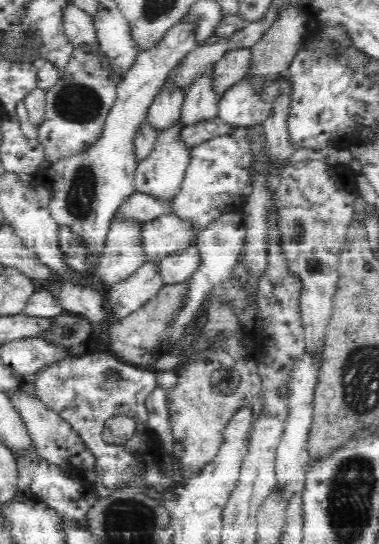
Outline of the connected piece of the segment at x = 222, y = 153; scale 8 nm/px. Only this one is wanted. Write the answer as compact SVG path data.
M245 127L235 128L229 137L217 136L190 150L190 163L185 179L172 202L172 214L177 216L191 233L192 245L195 236L207 226L229 212L237 212L243 208L246 197L251 193L249 164L251 151L249 140L245 138Z

